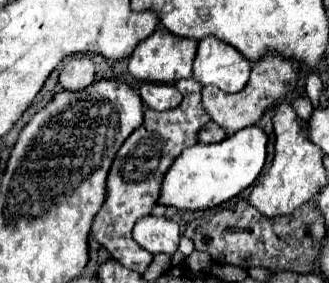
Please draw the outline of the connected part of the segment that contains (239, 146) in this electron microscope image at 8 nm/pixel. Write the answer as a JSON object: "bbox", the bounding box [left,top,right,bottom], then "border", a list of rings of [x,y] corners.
{"bbox":[159,128,267,210],"border":[[[245,128],[237,134],[225,138],[217,144],[197,144],[189,150],[183,150],[169,168],[169,174],[163,178],[159,202],[163,206],[173,206],[177,210],[207,210],[215,208],[245,188],[249,188],[255,178],[259,176],[263,164],[265,164],[265,152],[267,148],[267,134],[257,128]]]}

